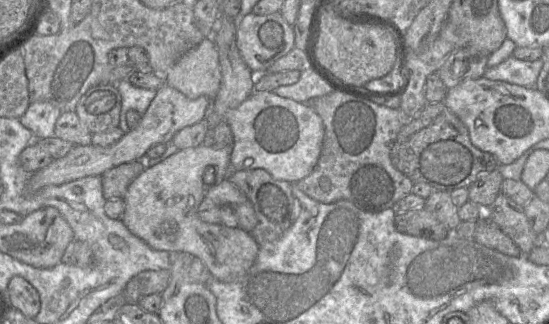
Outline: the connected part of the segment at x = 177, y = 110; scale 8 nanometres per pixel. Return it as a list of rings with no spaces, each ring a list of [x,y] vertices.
[[[164,83],[156,91],[155,98],[135,129],[126,132],[116,144],[109,147],[74,145],[65,156],[33,173],[28,181],[29,192],[37,192],[49,185],[61,185],[87,176],[101,176],[107,170],[123,163],[139,161],[154,145],[170,143],[178,131],[205,119],[210,103],[211,100],[206,96],[191,99]]]

